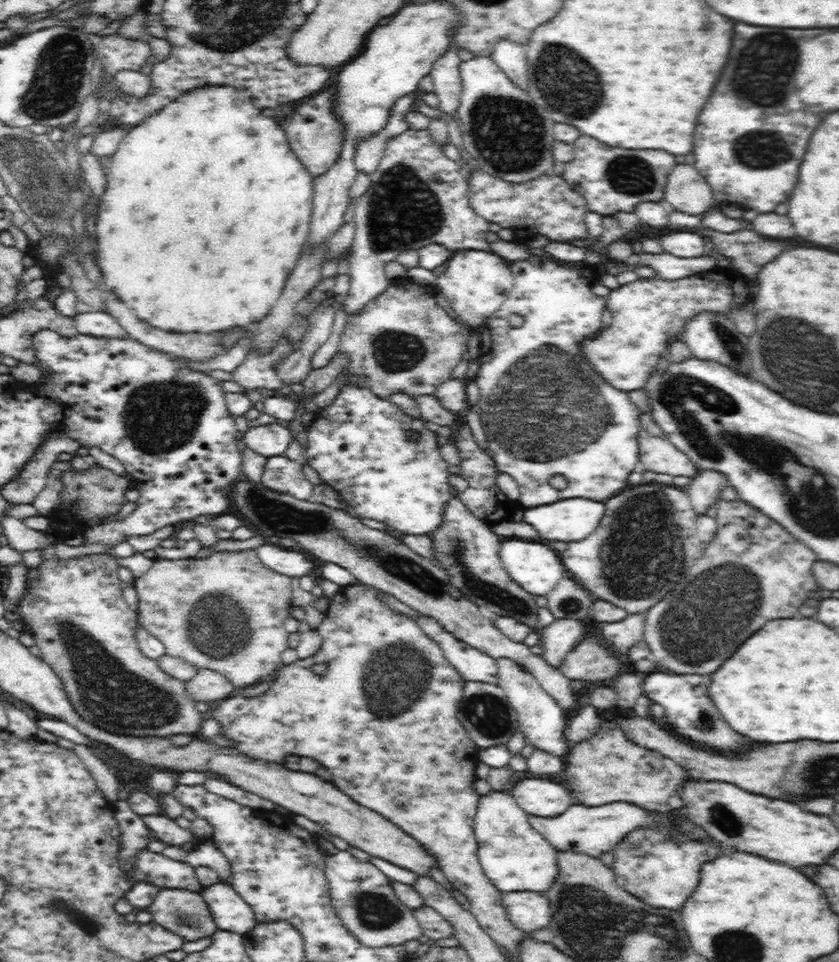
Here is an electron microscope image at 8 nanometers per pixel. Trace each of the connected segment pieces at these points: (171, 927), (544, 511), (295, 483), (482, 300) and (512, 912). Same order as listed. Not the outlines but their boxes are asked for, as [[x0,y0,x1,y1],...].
[[146,889,217,942],[522,498,604,542],[261,454,315,500],[433,250,513,328],[502,893,550,934]]

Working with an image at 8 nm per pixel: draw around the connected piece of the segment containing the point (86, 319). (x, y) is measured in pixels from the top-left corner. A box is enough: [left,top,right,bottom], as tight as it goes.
[73,312,128,338]

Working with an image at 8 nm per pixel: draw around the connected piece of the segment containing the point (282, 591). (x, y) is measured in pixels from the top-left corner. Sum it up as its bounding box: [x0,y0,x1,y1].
[134,549,292,692]

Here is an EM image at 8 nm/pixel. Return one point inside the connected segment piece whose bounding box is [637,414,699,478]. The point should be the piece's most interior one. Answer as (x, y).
(657, 454)

